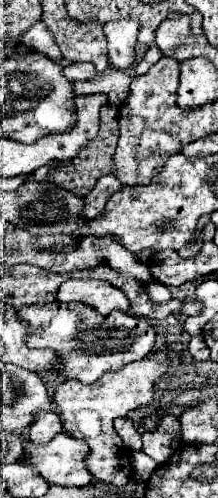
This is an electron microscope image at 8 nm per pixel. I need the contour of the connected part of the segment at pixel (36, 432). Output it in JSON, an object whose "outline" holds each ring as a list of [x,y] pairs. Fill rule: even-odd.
{"outline":[[[40,411],[36,413],[36,421],[32,421],[30,425],[30,441],[36,445],[44,445],[48,441],[52,441],[54,435],[58,435],[62,431],[60,419],[54,411]]]}

